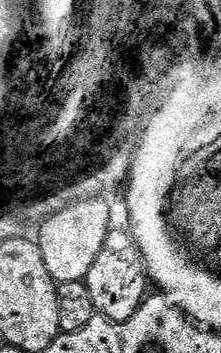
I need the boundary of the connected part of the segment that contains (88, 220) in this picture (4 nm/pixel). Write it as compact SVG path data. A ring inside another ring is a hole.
M103 198L78 202L38 227L41 256L45 256L45 268L49 268L49 276L53 276L55 283L84 281L89 268L93 268L93 260L97 260L97 252L101 252L105 236L113 229L111 210L105 203Z

